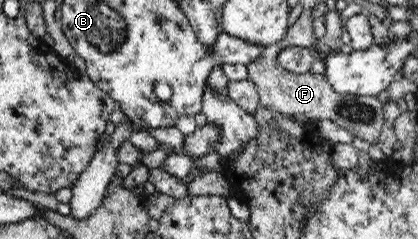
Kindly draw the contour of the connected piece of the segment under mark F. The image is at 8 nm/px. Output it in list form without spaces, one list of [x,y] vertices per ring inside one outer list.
[[[257,55],[257,59],[246,64],[247,77],[258,89],[260,105],[272,107],[279,113],[298,117],[299,121],[315,119],[331,119],[339,127],[347,129],[356,138],[361,138],[370,144],[379,143],[384,123],[383,103],[377,97],[343,95],[335,92],[326,74],[294,74],[284,70],[278,59]]]

